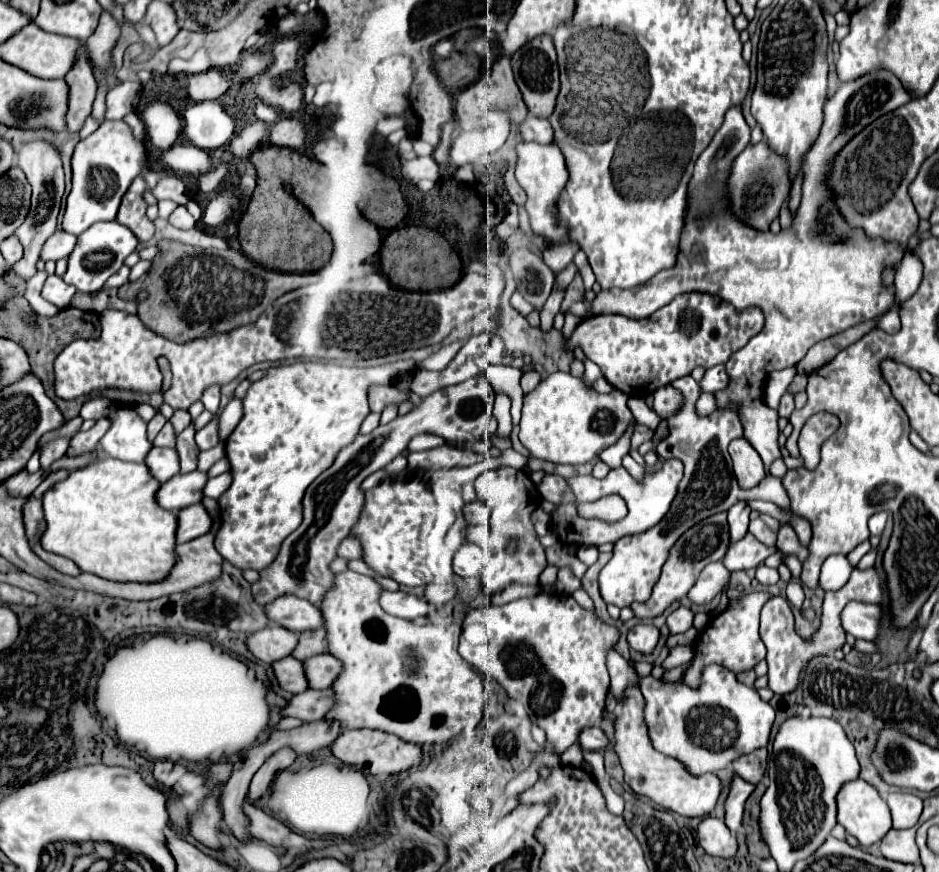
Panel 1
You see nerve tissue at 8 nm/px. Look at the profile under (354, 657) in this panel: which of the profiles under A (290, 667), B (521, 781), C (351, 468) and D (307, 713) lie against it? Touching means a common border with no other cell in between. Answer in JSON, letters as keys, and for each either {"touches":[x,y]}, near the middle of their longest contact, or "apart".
{"A":"apart","B":{"touches":[462,657]},"C":{"touches":[326,591]},"D":{"touches":[333,704]}}

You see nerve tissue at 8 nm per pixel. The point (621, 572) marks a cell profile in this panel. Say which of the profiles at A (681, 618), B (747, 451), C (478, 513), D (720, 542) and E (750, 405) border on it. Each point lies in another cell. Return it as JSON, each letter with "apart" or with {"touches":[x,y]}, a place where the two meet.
{"A":"apart","B":{"touches":[733,470]},"C":"apart","D":{"touches":[669,554]},"E":{"touches":[738,416]}}

